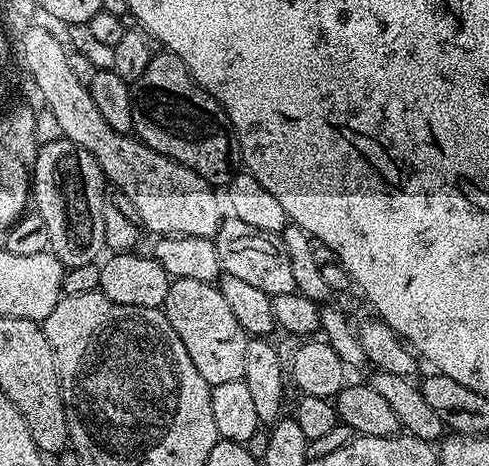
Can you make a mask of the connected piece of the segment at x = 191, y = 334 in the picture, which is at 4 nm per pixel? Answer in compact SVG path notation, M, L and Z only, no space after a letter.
M174 279L168 289L164 310L176 337L184 341L196 373L204 377L211 387L225 385L227 381L244 379L244 355L248 336L246 330L236 321L236 313L228 306L228 301L218 292L214 283Z

